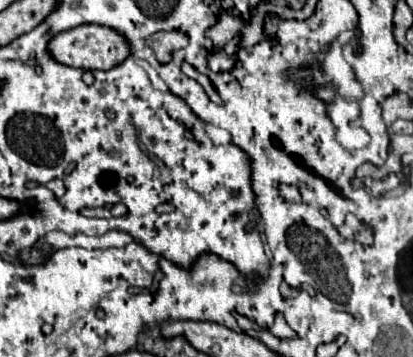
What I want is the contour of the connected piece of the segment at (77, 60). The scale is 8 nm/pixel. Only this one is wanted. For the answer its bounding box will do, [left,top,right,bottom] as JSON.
[49,25,131,71]

